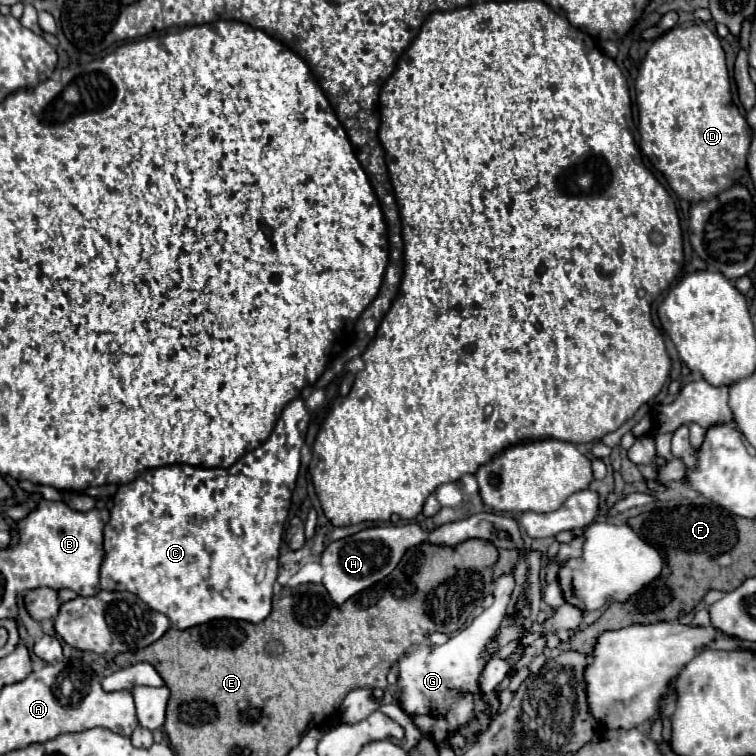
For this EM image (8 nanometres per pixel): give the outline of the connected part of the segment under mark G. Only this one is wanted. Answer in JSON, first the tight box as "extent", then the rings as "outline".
{"extent":[399,572,515,742],"outline":[[[505,572],[493,580],[493,604],[483,610],[481,616],[473,620],[471,626],[451,636],[443,646],[429,648],[425,644],[411,648],[401,660],[401,676],[399,676],[399,702],[405,714],[413,718],[413,722],[425,732],[427,738],[433,742],[441,742],[453,734],[459,726],[469,722],[473,716],[481,716],[487,704],[481,700],[479,692],[479,674],[485,668],[481,660],[481,652],[485,644],[493,638],[499,622],[505,616],[507,602],[511,598],[515,586],[515,578],[511,572]]]}

